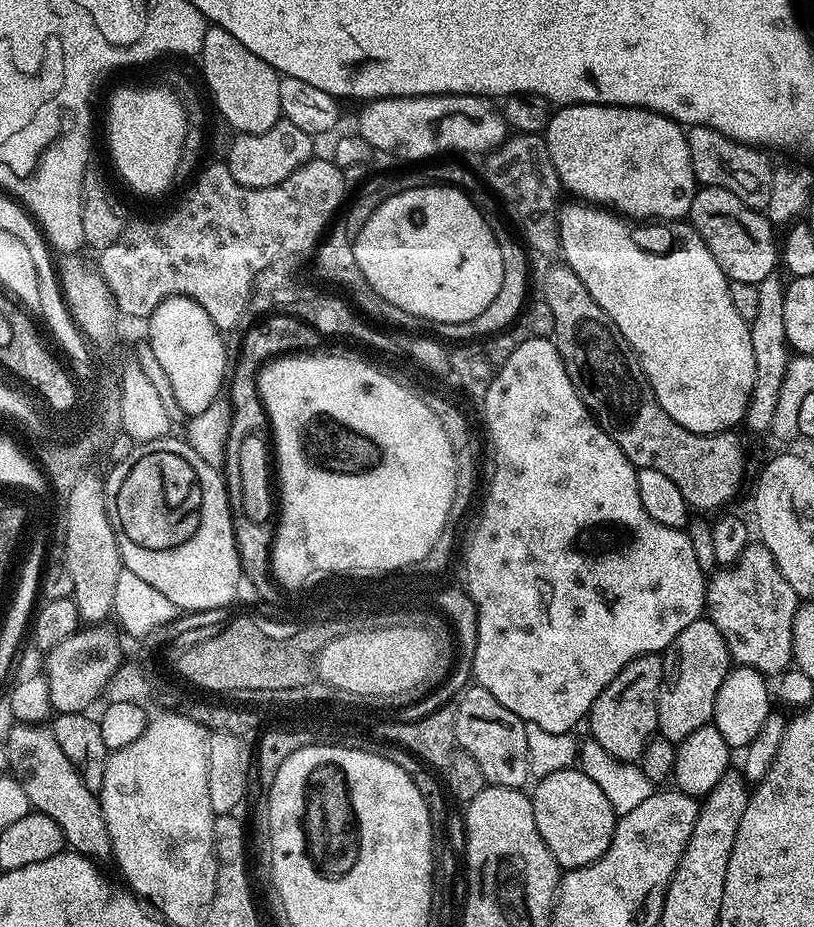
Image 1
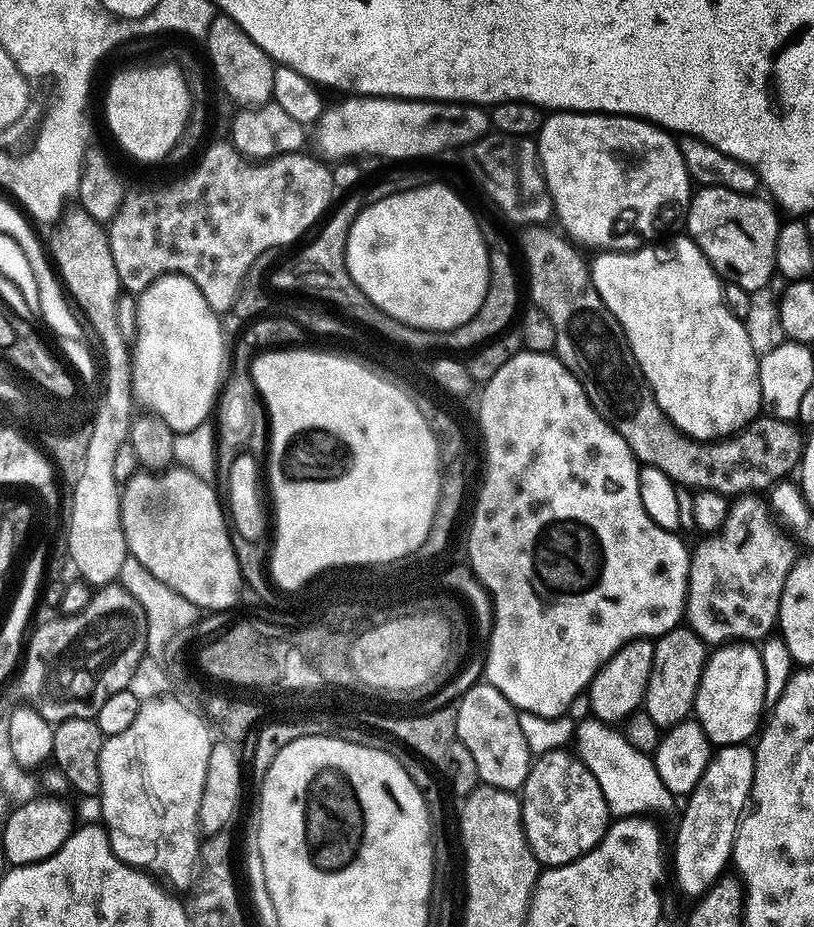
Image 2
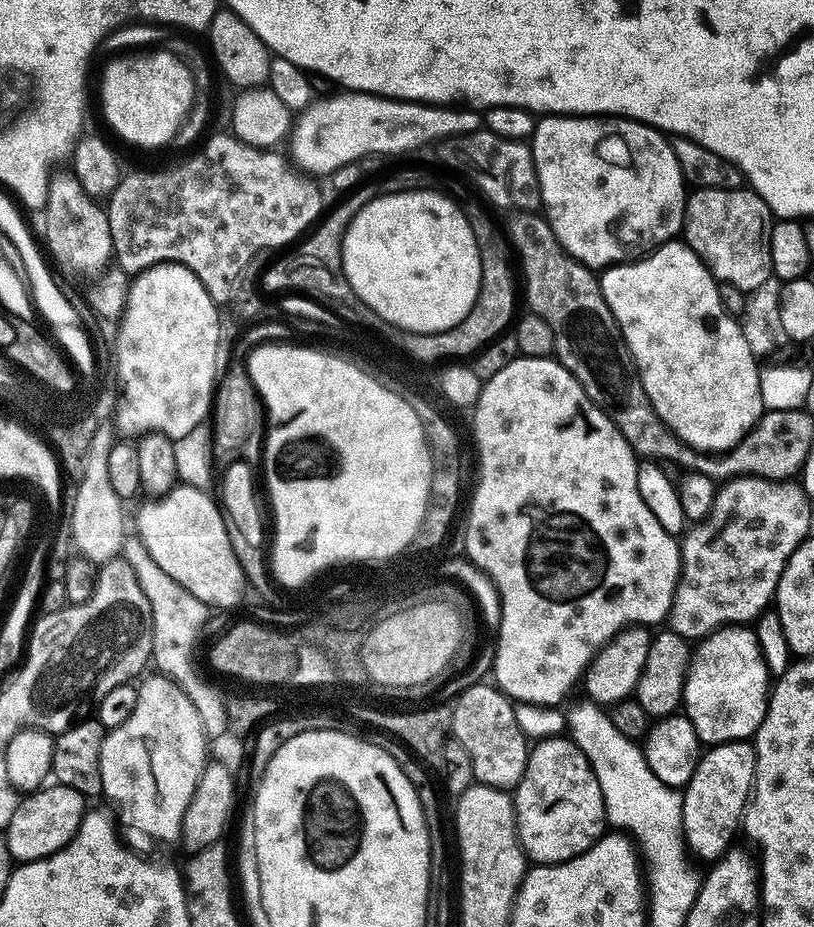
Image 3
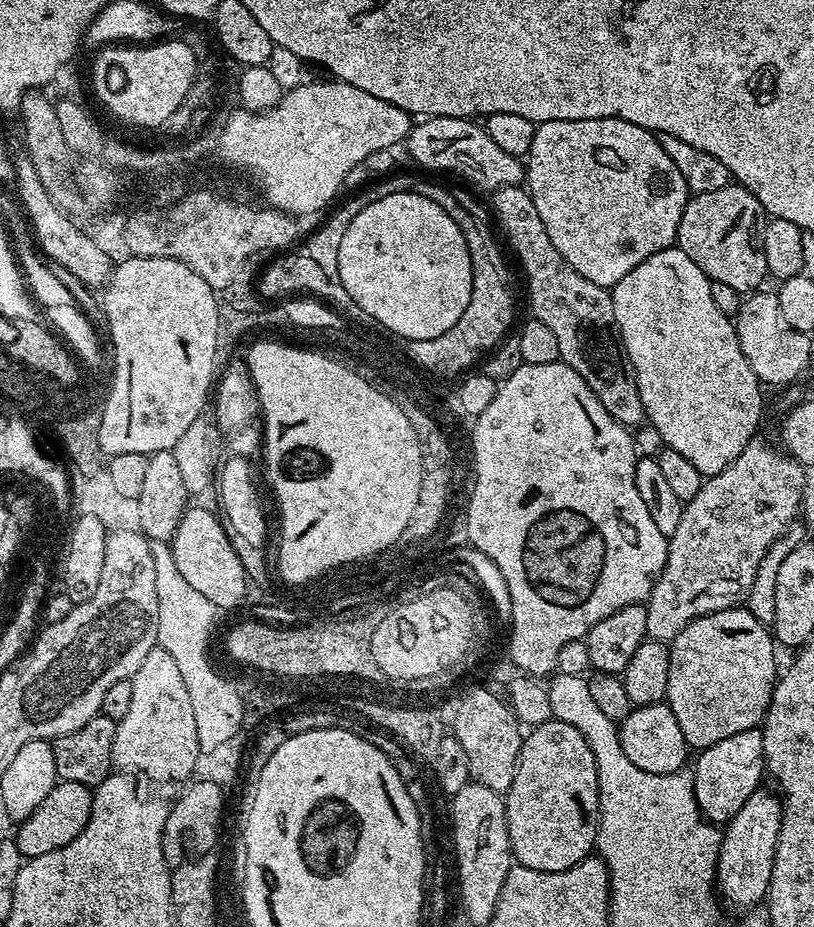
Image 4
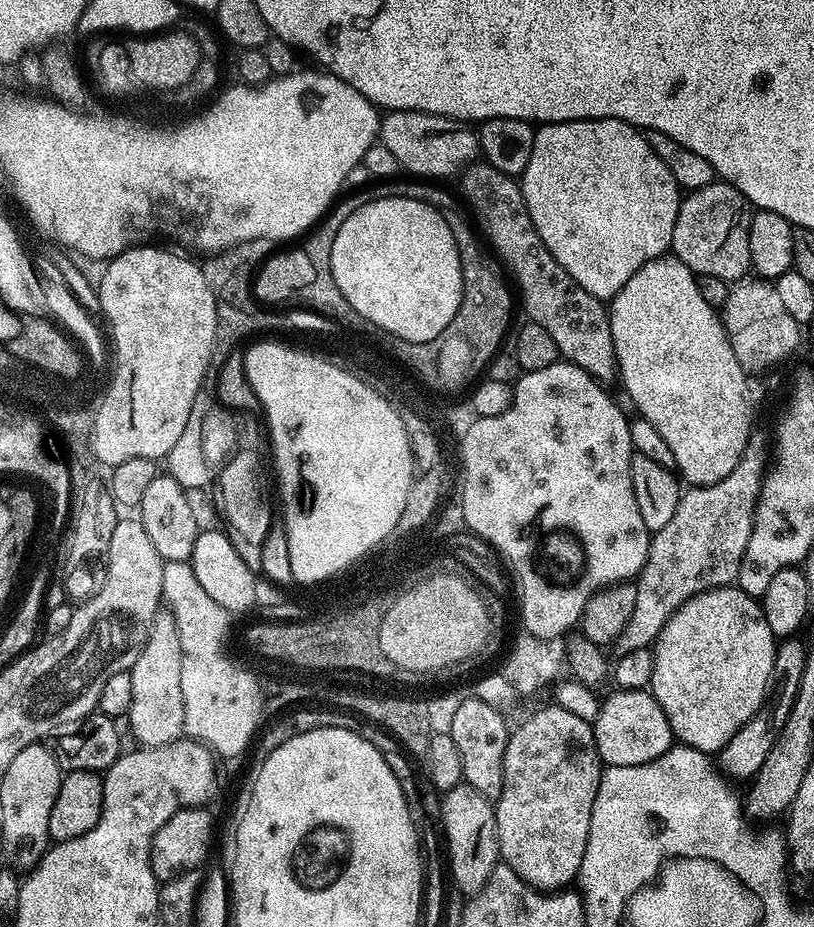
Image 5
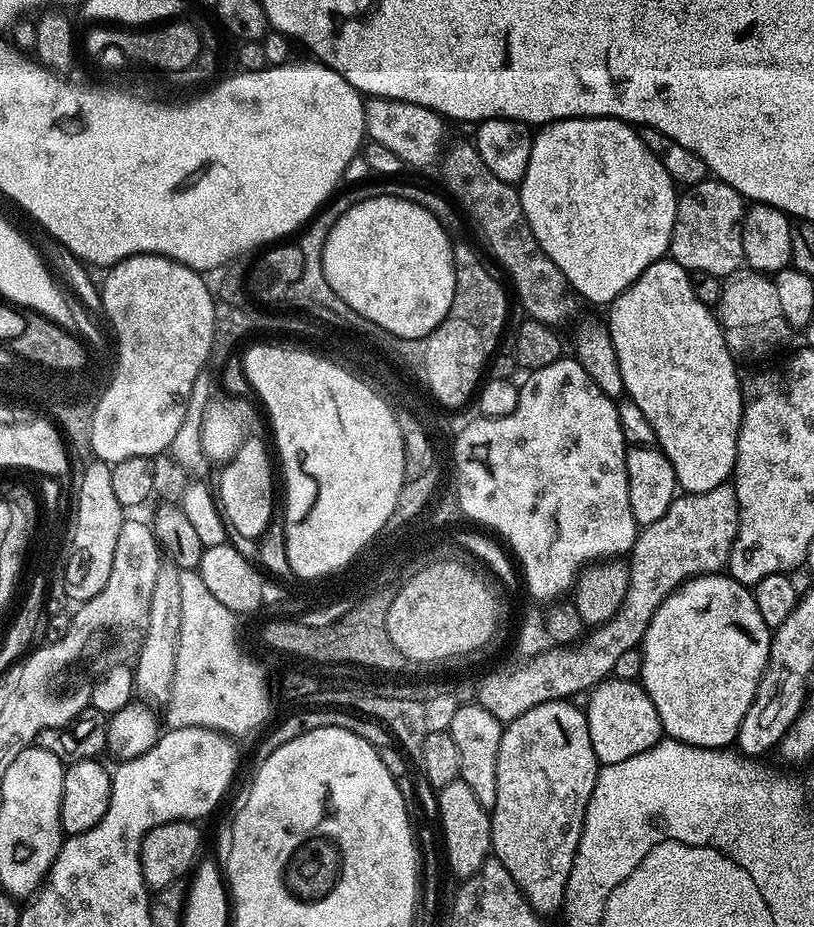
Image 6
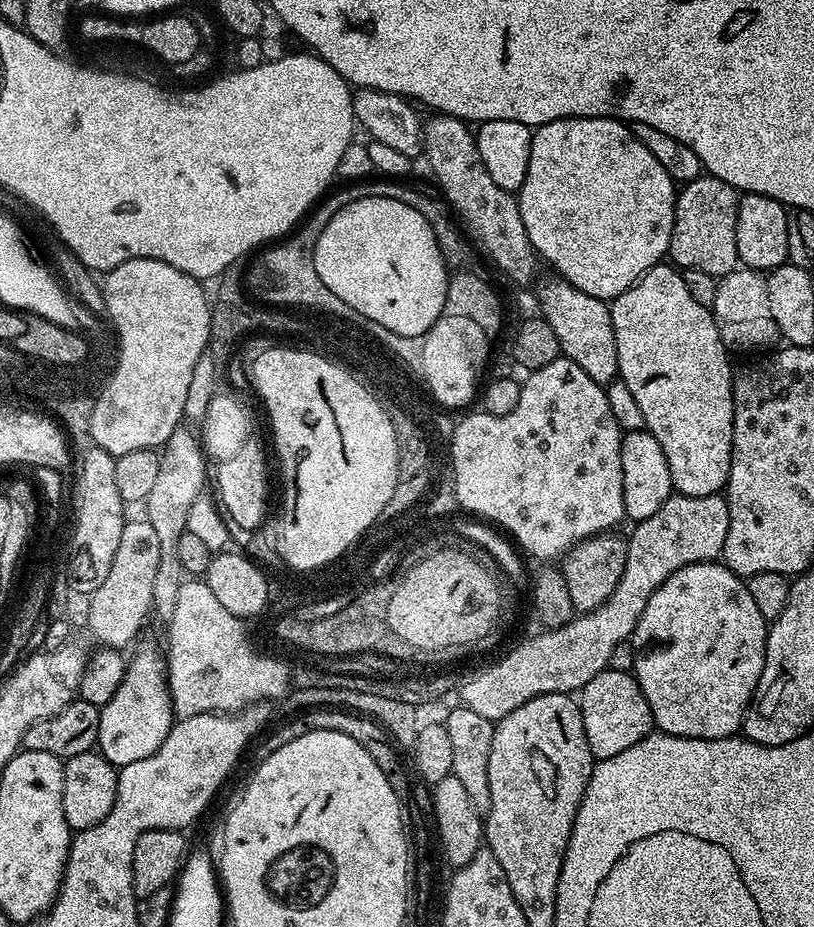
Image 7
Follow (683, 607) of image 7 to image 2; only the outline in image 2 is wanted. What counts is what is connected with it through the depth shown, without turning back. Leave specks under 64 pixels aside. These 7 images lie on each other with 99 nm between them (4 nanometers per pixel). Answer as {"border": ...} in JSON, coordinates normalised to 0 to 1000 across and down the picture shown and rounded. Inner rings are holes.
{"border":[[[924,693],[887,695],[873,700],[870,713],[865,715],[853,776],[877,805],[919,803],[935,789],[941,772],[940,753],[941,723],[936,723],[932,698]]]}

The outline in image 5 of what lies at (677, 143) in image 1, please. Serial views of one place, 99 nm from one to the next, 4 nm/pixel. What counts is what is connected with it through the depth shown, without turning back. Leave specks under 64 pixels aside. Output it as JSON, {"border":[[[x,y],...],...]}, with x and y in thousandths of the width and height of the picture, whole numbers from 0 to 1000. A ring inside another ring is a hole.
{"border":[[[744,127],[743,129],[697,129],[689,134],[670,134],[660,137],[656,163],[651,166],[651,175],[646,175],[646,183],[643,190],[638,191],[636,197],[644,210],[646,227],[651,231],[651,239],[656,239],[656,248],[661,248],[661,257],[666,257],[671,270],[681,274],[686,287],[690,287],[690,291],[695,291],[695,296],[700,296],[700,300],[705,300],[705,304],[715,309],[715,313],[730,317],[736,324],[751,325],[790,285],[806,280],[824,269],[828,239],[833,235],[838,205],[828,196],[828,188],[818,183],[818,175],[813,175],[813,170],[803,166],[795,146],[776,134]]]}

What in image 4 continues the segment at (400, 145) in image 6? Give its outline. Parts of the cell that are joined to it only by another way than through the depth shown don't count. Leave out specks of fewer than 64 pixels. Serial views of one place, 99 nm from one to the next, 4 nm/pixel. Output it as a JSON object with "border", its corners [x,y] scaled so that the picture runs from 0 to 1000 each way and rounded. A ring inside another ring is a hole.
{"border":[[[528,125],[507,133],[499,152],[501,164],[511,177],[517,177],[527,187],[557,186],[570,194],[576,194],[585,203],[596,203],[600,209],[612,203],[635,201],[645,193],[646,181],[640,169],[622,166],[597,145],[593,133],[576,127],[553,127],[552,125]]]}

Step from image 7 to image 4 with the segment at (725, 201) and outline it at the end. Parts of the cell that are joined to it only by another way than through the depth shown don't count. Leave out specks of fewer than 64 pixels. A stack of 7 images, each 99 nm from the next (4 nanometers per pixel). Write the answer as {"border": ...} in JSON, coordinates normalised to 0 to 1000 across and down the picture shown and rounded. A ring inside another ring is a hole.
{"border":[[[903,196],[887,201],[887,205],[846,210],[838,227],[838,235],[833,239],[829,266],[837,268],[848,278],[848,283],[853,283],[853,287],[857,287],[857,291],[862,291],[862,296],[867,296],[875,304],[896,306],[900,313],[907,313],[912,317],[925,316],[937,307],[934,306],[937,302],[945,301],[941,274],[930,263],[934,233],[936,234],[936,225],[931,214],[926,214],[921,205]]]}

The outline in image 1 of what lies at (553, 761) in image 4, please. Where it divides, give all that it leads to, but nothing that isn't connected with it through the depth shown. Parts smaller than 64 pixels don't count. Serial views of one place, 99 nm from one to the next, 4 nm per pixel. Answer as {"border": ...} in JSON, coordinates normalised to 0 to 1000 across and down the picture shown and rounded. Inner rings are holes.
{"border":[[[701,826],[681,831],[657,846],[658,851],[651,854],[656,887],[661,887],[661,900],[666,900],[666,908],[671,908],[689,937],[714,936],[735,927],[749,913],[759,883],[735,844]]]}

